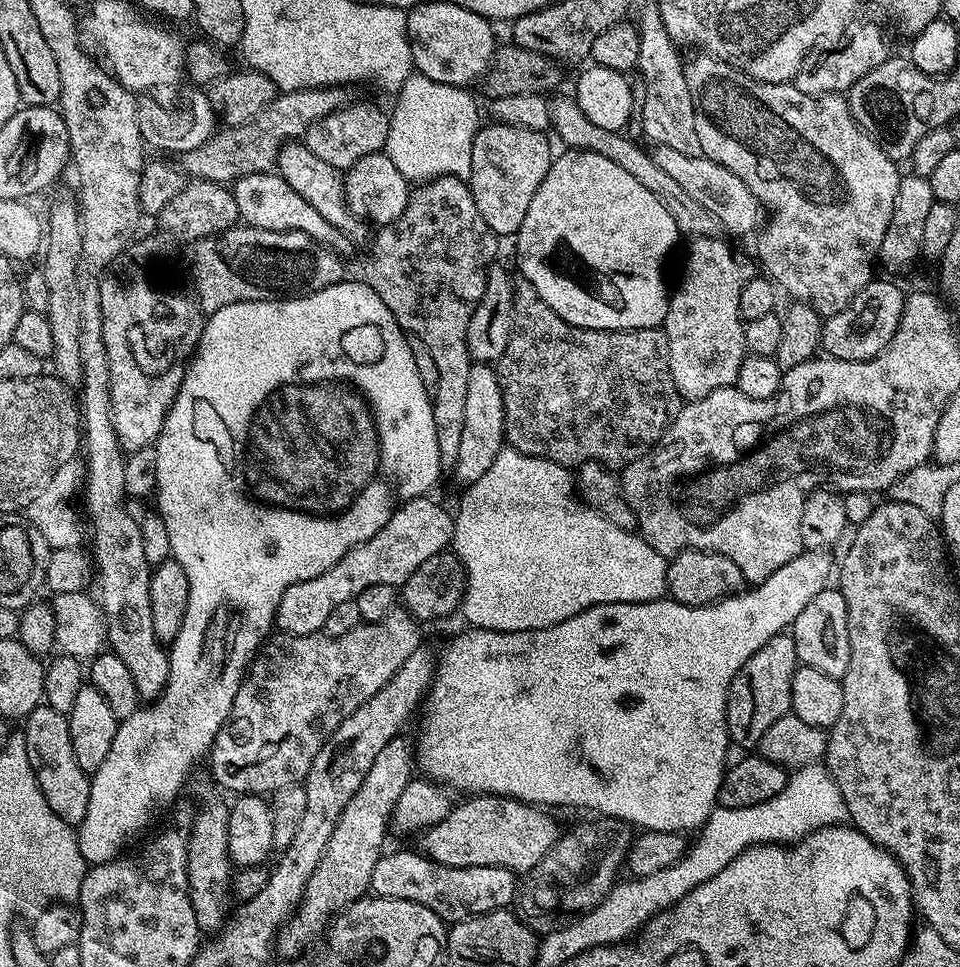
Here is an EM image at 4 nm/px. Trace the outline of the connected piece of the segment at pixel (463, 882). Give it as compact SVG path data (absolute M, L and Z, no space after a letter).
M419 851L392 852L381 855L374 866L371 891L382 898L398 898L418 902L449 925L471 916L508 908L518 896L518 876L508 868L498 866L442 866Z

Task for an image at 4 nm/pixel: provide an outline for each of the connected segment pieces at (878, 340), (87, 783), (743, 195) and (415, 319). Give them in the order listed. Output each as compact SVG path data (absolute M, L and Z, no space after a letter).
M872 279L845 308L823 321L820 348L834 360L873 360L894 338L905 299L906 292L894 281Z
M42 702L29 716L24 717L22 727L26 758L30 758L34 778L46 802L50 802L50 810L54 810L54 814L58 814L58 818L66 823L79 826L86 818L86 806L90 806L92 781L89 773L84 772L82 766L78 766L78 758L74 758L74 742L70 742L67 715L51 708L48 702Z
M655 145L654 155L656 164L662 166L662 170L666 170L666 174L670 174L670 178L674 178L674 182L678 182L678 186L682 186L686 194L690 194L690 198L695 198L699 205L706 206L710 214L719 218L720 227L725 233L728 231L736 236L750 235L751 237L757 231L761 223L762 206L736 174L726 170L724 166L711 160L709 156L682 154L679 150L670 150L670 146Z
M438 176L417 183L408 193L402 214L398 214L394 222L383 225L377 232L380 233L371 237L367 249L368 265L362 276L374 294L386 302L386 310L394 314L405 333L419 338L434 357L438 366L438 382L430 392L434 434L438 434L441 465L450 470L455 467L458 445L462 442L462 422L466 422L466 386L470 382L470 370L474 363L466 346L466 326L470 326L470 314L474 314L486 290L488 270L497 259L498 237L490 230L490 226L486 226L482 214L478 214L471 187L459 176Z

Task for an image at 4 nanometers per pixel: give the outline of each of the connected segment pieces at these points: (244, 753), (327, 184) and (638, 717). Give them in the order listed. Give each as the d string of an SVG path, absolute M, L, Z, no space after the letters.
M397 606L380 619L361 622L357 628L341 636L325 636L323 634L314 636L281 635L277 644L272 644L273 642L265 643L260 651L256 653L252 663L248 665L244 682L240 685L238 694L234 694L234 706L230 706L228 721L221 726L216 741L212 743L210 761L212 760L213 778L222 787L236 792L232 794L271 794L278 791L282 786L299 784L304 781L308 777L308 771L318 754L318 750L332 737L334 730L338 730L338 726L342 726L342 722L346 718L350 718L350 714L354 714L354 710L358 710L358 706L362 706L367 700L374 698L374 694L378 694L378 690L382 690L382 686L386 686L386 682L390 682L390 678L394 678L394 674L398 674L402 662L406 662L406 658L410 658L410 654L414 654L421 648L420 628L421 625L408 611Z
M299 139L283 144L276 159L275 171L287 182L290 190L302 194L302 198L306 198L306 202L310 202L310 206L314 206L314 210L318 210L318 214L322 214L322 218L326 218L326 222L337 228L349 242L353 245L369 243L369 225L348 209L341 173L330 166L330 162L322 162L322 158L317 158L314 150L310 150L307 144Z
M805 550L800 553L798 558L786 562L786 566L780 567L779 570L774 570L774 574L770 574L770 578L766 578L760 584L749 587L745 591L738 592L734 596L728 596L724 600L719 600L716 604L707 604L701 608L679 604L678 601L671 598L661 598L659 600L651 600L645 604L599 604L598 606L590 606L584 612L574 614L574 618L566 618L562 622L558 622L553 628L535 628L534 630L522 630L521 632L495 632L494 630L486 630L485 628L469 627L467 629L468 632L458 633L457 636L441 650L440 656L438 652L438 655L435 657L434 671L430 676L430 687L426 693L426 699L422 704L422 712L424 708L424 733L420 736L419 771L421 768L421 770L424 771L421 773L423 773L427 779L431 780L433 784L447 786L453 793L468 792L464 794L508 796L512 800L522 800L526 804L547 806L549 809L589 808L590 811L596 812L592 814L599 814L601 817L611 818L613 820L622 820L625 824L635 826L640 830L666 831L684 834L687 833L687 828L693 828L693 830L699 829L708 821L708 815L710 815L712 809L717 807L716 795L718 794L720 783L726 771L724 759L728 756L728 748L730 749L728 727L726 726L726 702L728 701L728 687L730 686L730 682L734 678L734 674L738 674L738 670L742 670L742 666L746 662L746 658L750 658L750 654L762 650L762 646L766 646L766 642L770 642L770 638L781 635L785 629L796 621L798 614L802 614L802 609L806 607L806 602L810 602L810 598L814 598L814 594L818 594L824 588L829 587L830 580L828 580L828 575L830 575L831 572L833 575L834 560L832 564L832 560L828 555L829 553L824 550Z

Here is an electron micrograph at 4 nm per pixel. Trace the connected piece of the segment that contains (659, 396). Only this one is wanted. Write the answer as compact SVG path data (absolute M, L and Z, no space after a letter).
M517 275L515 277L514 283L512 285L512 293L514 294L514 308L512 310L512 337L510 342L506 346L506 350L502 354L502 358L495 365L496 374L500 377L500 389L502 390L502 406L504 407L504 439L506 441L507 447L518 450L522 454L527 456L537 456L543 460L549 460L555 464L561 464L563 468L569 470L575 469L581 464L590 462L591 460L597 460L598 463L603 464L605 468L609 470L622 470L630 462L634 462L639 456L646 455L653 446L657 444L660 440L660 435L663 434L664 429L670 427L674 422L674 418L678 413L680 413L682 407L682 397L678 386L674 386L674 378L670 374L670 358L668 357L668 339L664 333L663 327L658 328L621 328L619 330L613 330L611 328L579 328L574 326L570 322L566 322L560 317L557 312L550 310L550 306L546 306L546 302L540 300L540 295L538 290L534 290L534 286L530 286L530 282L526 277L522 275Z

